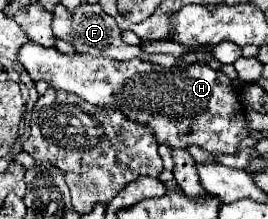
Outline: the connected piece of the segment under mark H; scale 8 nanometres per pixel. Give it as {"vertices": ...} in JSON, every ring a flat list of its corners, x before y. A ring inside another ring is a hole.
{"vertices":[[27,42,21,46,17,60,25,66,33,82,47,82,55,90,65,90,81,96,85,102,97,106,97,108,117,108,121,110,129,120,135,120,151,130,157,144,167,144,169,150,181,150,189,146,199,146,207,152,215,154,237,154,239,144,251,136,247,130,243,104,239,100,237,90,233,88,231,80,221,72,213,70,207,64,189,64,185,66,173,66,171,70,161,70,161,66,151,62,141,62,139,58,117,62,109,58,93,58,89,54,63,54,55,46,45,48,41,44]]}

